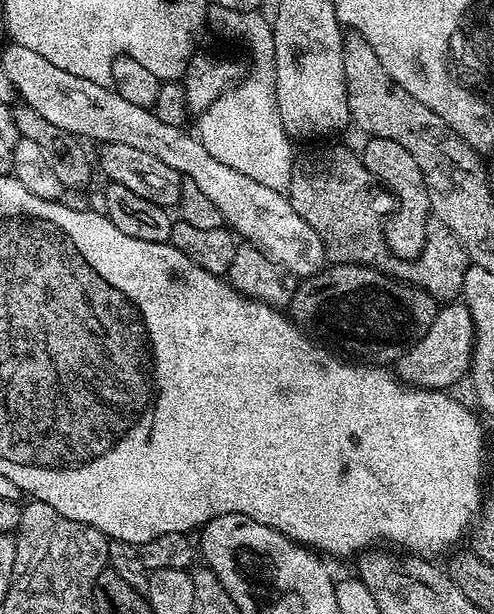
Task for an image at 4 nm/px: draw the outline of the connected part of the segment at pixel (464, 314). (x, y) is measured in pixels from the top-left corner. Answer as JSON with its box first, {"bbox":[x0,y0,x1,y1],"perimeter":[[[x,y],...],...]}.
{"bbox":[395,300,476,391],"perimeter":[[[460,300],[449,301],[437,309],[434,324],[430,324],[430,332],[426,332],[426,336],[422,336],[422,340],[414,343],[395,363],[395,373],[401,382],[407,382],[410,386],[447,391],[452,388],[448,386],[469,377],[475,343],[476,329],[468,307]]]}

